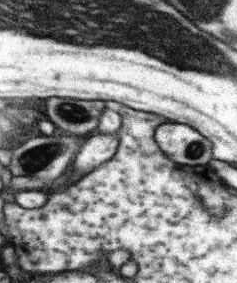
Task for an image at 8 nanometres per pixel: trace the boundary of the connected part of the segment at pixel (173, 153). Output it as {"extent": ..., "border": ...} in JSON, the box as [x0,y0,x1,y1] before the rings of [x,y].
{"extent":[154,123,213,166],"border":[[[165,123],[156,128],[154,137],[159,148],[179,164],[199,166],[213,159],[212,142],[192,126]]]}

